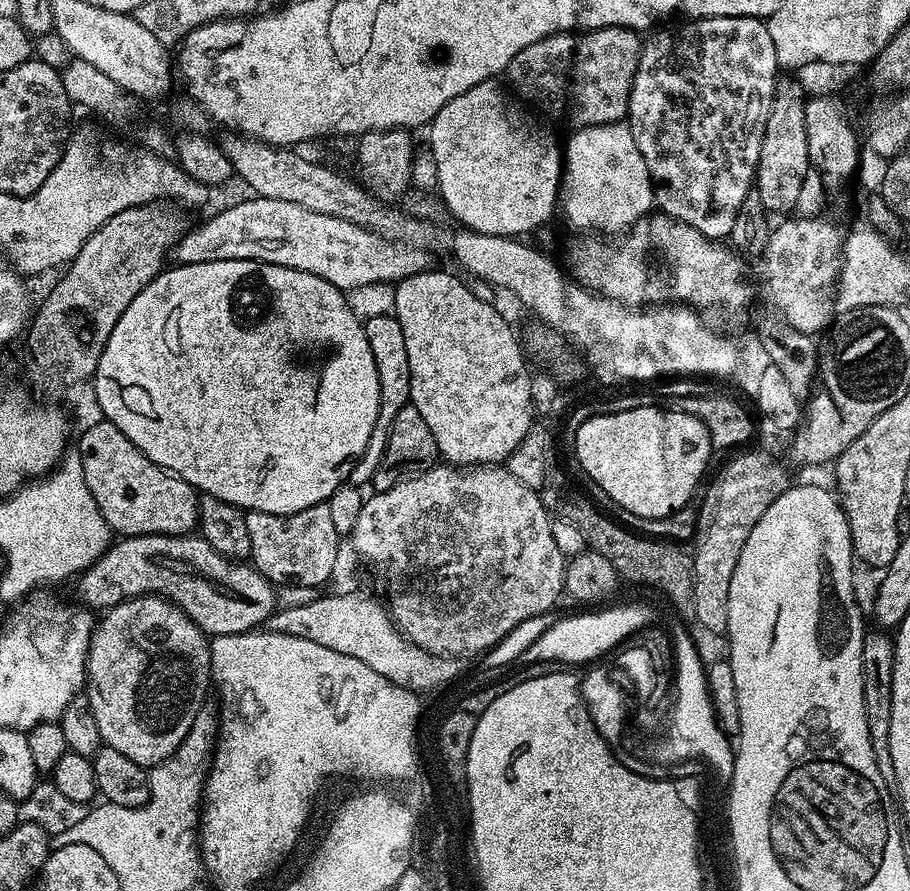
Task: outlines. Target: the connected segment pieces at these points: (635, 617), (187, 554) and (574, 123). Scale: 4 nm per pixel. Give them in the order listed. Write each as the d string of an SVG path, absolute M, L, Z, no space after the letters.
M626 604L624 606L614 606L608 610L600 610L598 612L592 612L596 610L590 610L587 612L590 612L588 614L578 614L576 616L570 616L568 618L561 617L560 619L557 619L557 622L552 625L552 627L549 628L548 631L544 632L528 650L524 651L524 653L521 656L521 663L524 664L538 664L540 662L564 662L566 666L580 666L583 664L588 664L591 662L594 662L598 659L601 659L602 657L605 657L608 653L611 653L614 649L617 649L622 643L625 643L627 640L625 640L630 634L642 629L646 624L652 622L656 618L656 612L655 610L646 605L646 604Z
M199 534L126 536L117 541L117 544L116 541L109 543L100 559L80 573L75 581L76 588L80 591L79 603L89 610L107 610L124 600L133 600L139 596L163 596L165 600L177 604L204 631L205 636L211 638L259 629L278 607L277 589L272 581L267 580L251 563L241 562L214 550L214 546L210 546L210 542L206 542Z
M594 28L547 36L526 46L526 50L518 50L518 54L514 54L506 79L512 83L511 91L517 97L520 95L522 99L529 100L534 107L549 112L554 119L569 124L569 129L618 124L628 115L630 90L640 57L642 40L636 36L639 35L630 28Z

